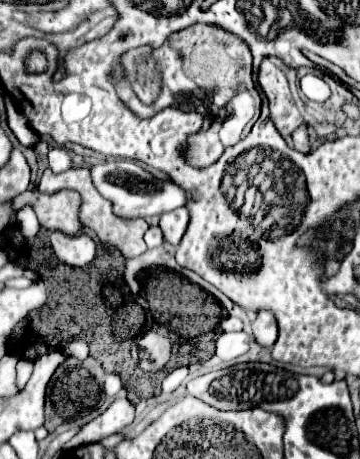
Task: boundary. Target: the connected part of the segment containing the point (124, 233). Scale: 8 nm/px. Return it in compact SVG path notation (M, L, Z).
M49 168L43 172L43 178L37 186L41 192L57 192L57 190L63 190L63 188L69 188L69 190L77 190L81 194L81 222L85 224L85 228L97 236L97 240L105 246L105 248L115 248L119 250L125 258L135 258L135 256L141 256L147 246L145 246L145 240L143 240L143 234L147 232L149 224L147 220L143 218L117 218L117 214L113 214L113 206L109 200L105 200L93 186L91 182L91 176L89 176L89 170L87 168L77 168L75 170L75 176L67 176L67 174L53 174Z

